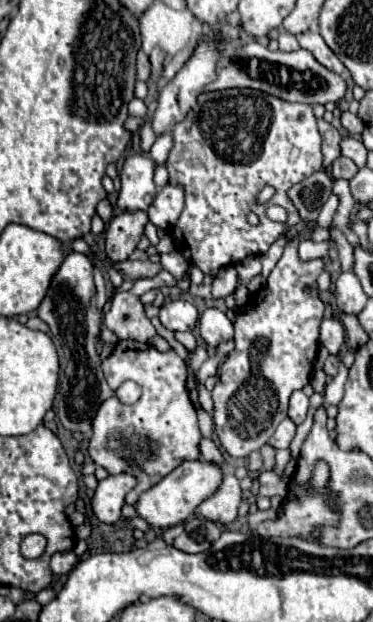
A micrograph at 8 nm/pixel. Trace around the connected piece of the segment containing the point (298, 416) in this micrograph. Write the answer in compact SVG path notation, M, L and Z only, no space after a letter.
M297 390L291 394L291 402L289 402L289 418L299 426L305 420L305 414L309 410L309 398Z

